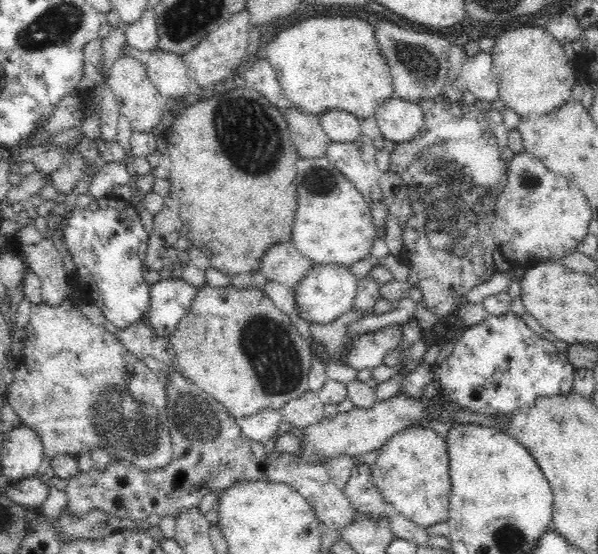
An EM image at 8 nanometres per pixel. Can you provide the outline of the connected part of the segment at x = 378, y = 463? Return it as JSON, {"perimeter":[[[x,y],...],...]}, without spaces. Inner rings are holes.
{"perimeter":[[[406,428],[395,433],[379,450],[370,466],[372,483],[392,512],[428,528],[449,519],[451,479],[445,439],[430,428]]]}

